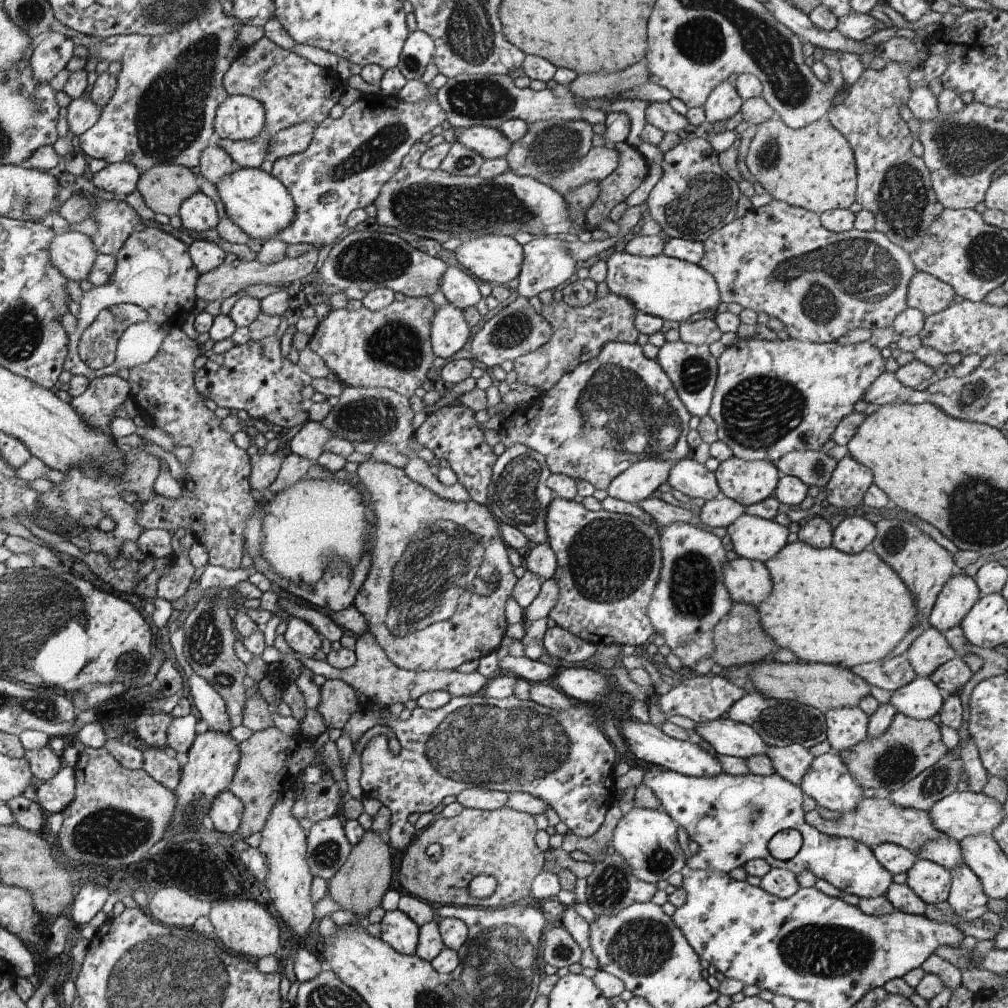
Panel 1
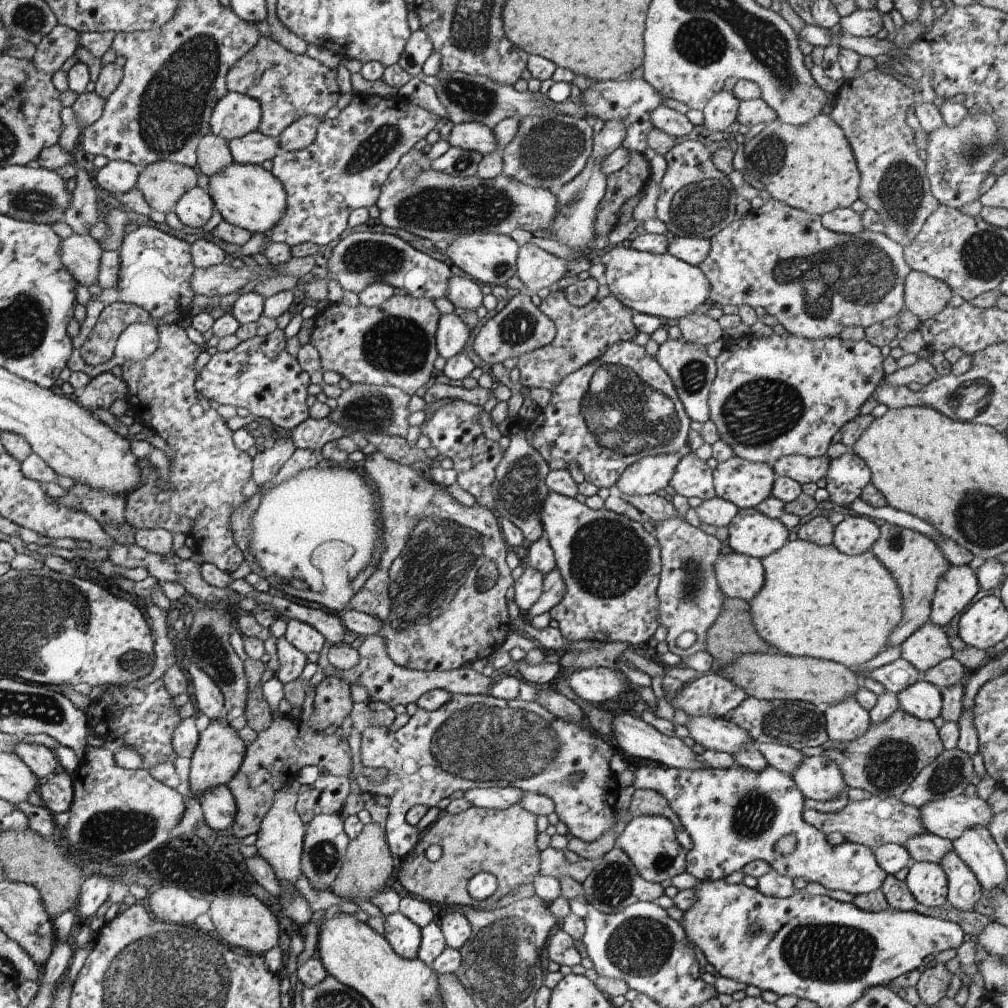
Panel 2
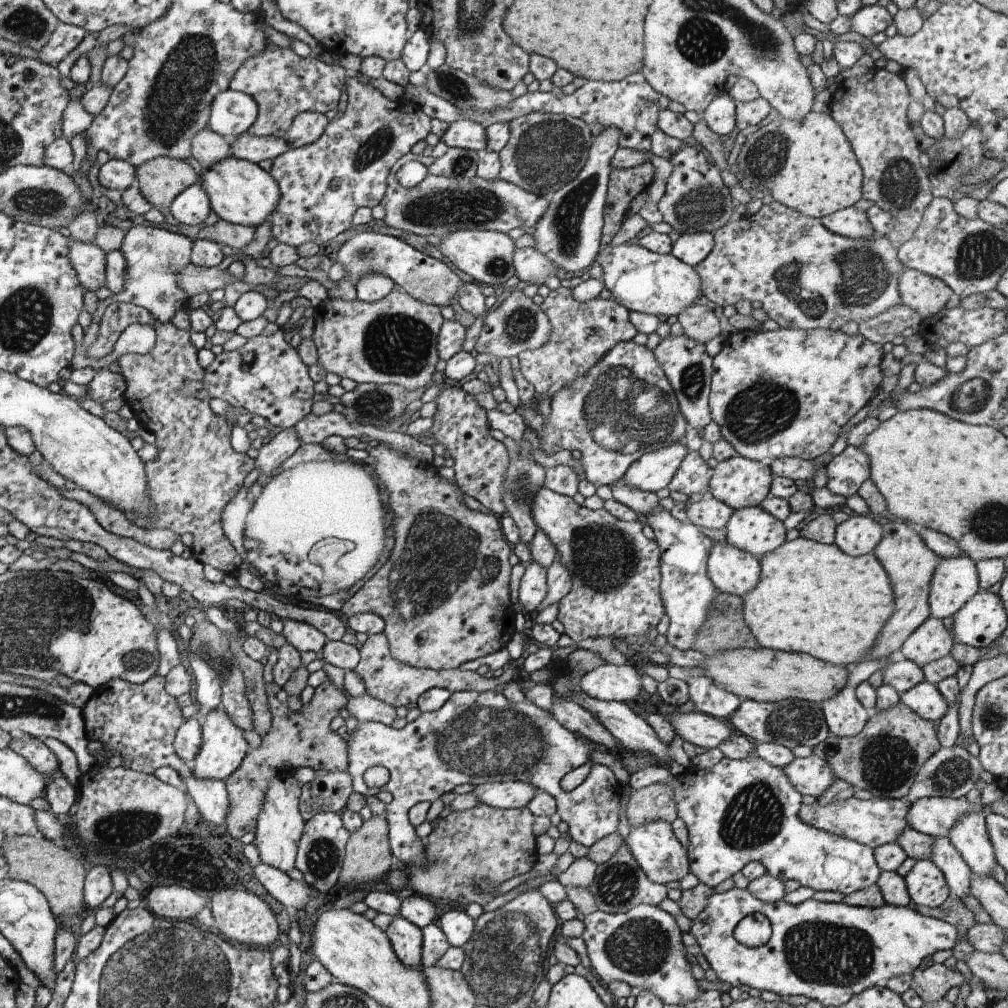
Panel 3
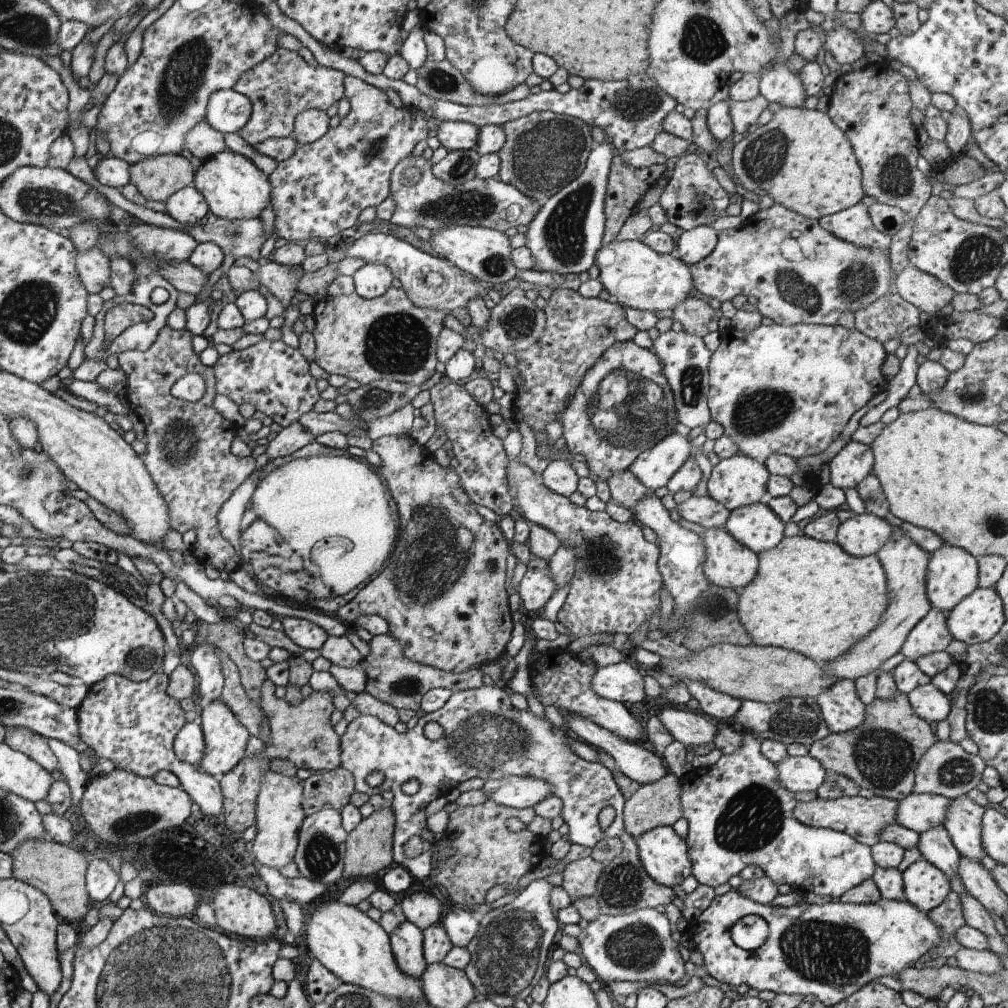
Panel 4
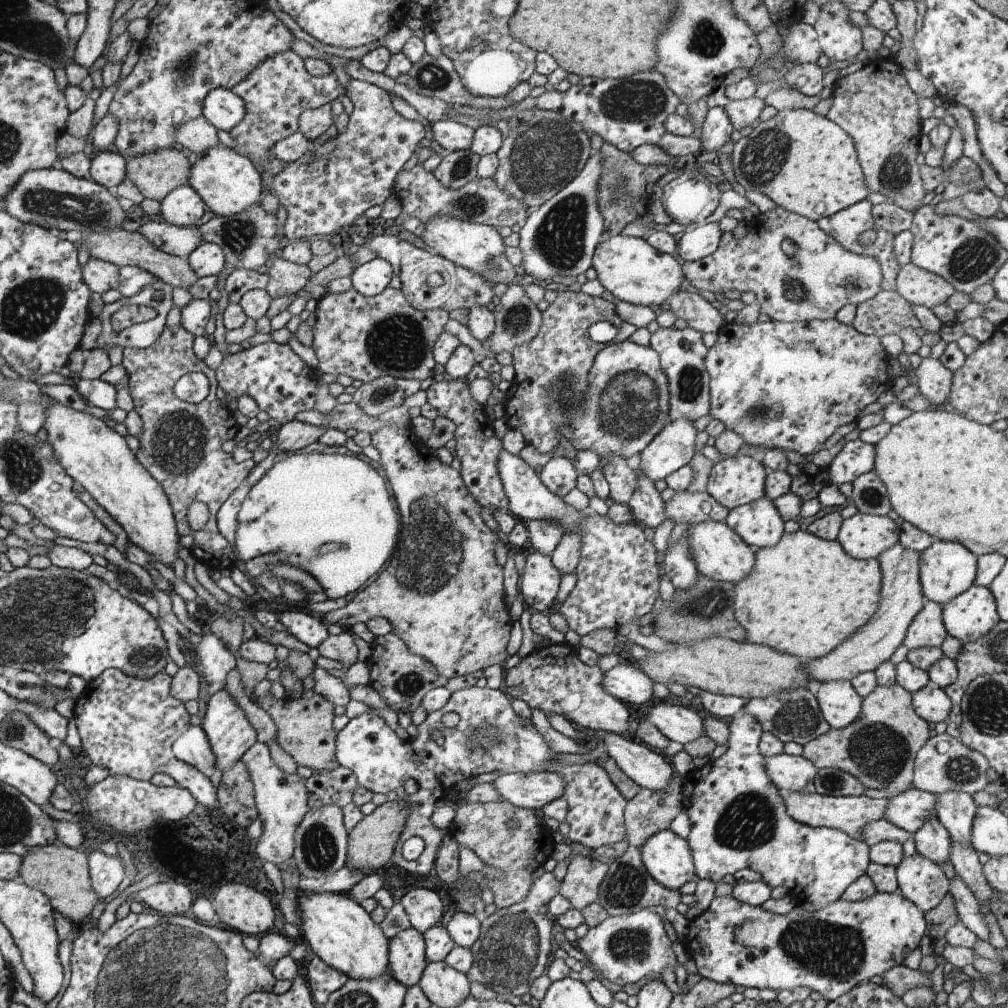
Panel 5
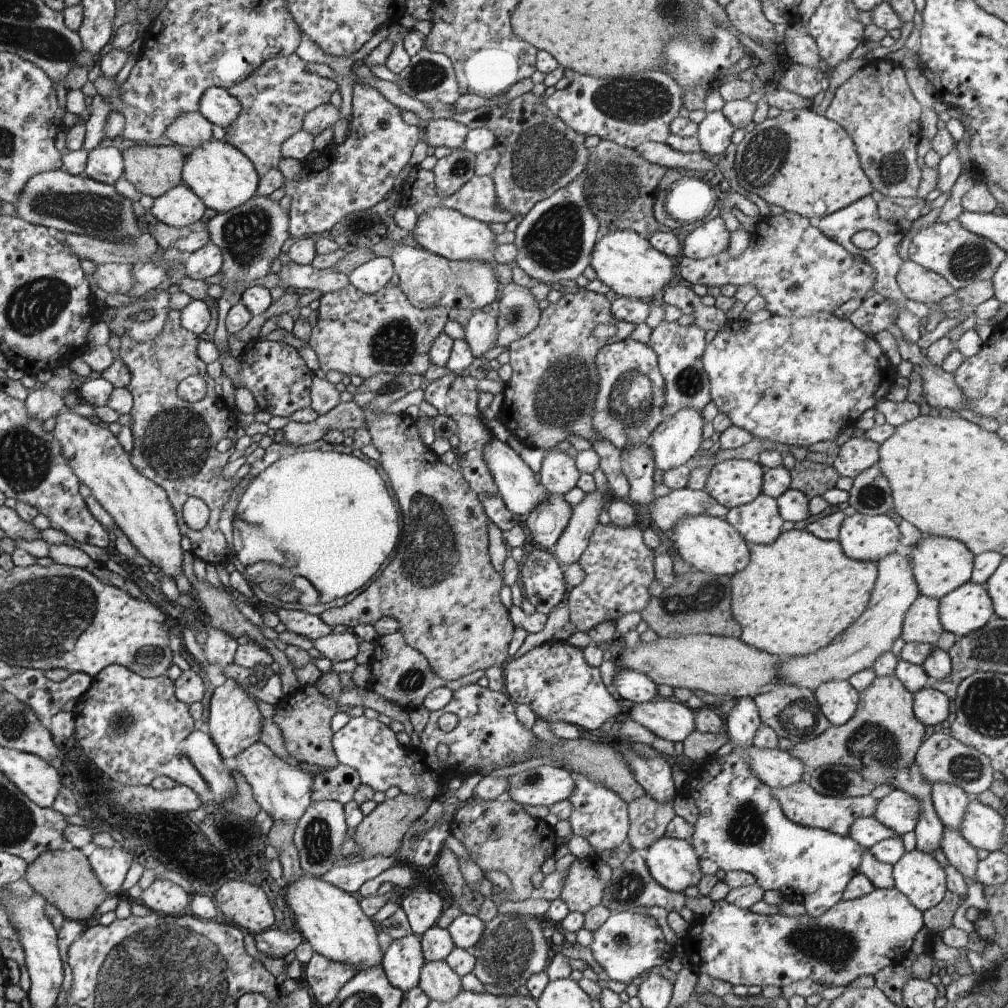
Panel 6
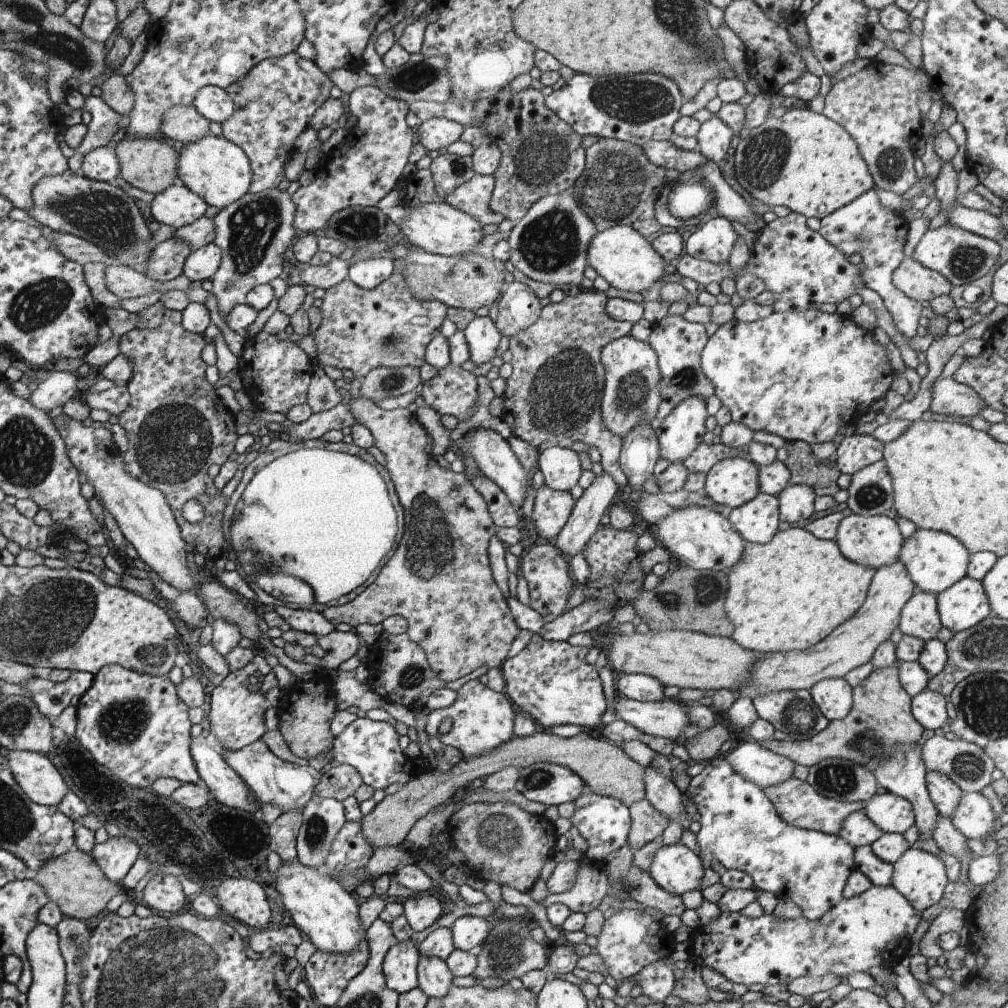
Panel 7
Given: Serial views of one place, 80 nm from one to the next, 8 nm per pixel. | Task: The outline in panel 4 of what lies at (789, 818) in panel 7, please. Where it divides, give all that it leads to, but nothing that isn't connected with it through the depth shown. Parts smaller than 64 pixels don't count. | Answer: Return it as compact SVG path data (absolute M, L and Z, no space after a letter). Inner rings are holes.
M857 795L836 800L820 800L816 797L808 802L796 802L792 818L810 827L844 832L856 842L872 847L876 842L882 841L878 836L880 836L880 830L884 830L884 826L892 826L898 822L898 801L880 796L862 798Z

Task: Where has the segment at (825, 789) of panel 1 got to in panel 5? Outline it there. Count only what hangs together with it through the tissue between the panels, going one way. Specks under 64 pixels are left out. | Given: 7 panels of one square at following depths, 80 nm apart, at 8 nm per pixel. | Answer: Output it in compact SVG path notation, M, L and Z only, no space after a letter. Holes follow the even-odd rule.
M778 756L764 758L764 766L772 782L781 792L802 792L803 788L818 778L818 768L804 756Z

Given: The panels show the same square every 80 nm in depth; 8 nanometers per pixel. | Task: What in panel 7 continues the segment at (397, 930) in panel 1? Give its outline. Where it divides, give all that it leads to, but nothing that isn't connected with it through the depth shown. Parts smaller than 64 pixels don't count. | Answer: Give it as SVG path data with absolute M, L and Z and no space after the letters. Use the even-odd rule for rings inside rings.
M412 940L398 941L383 959L383 974L386 976L388 987L399 994L419 987L421 953L416 943Z

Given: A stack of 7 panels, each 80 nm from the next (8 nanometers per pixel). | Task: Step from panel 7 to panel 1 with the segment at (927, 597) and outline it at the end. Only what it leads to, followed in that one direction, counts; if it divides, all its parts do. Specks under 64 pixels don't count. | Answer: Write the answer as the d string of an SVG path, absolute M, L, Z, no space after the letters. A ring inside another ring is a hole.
M937 628L924 630L907 648L905 654L918 678L928 677L941 664L958 656L946 636Z

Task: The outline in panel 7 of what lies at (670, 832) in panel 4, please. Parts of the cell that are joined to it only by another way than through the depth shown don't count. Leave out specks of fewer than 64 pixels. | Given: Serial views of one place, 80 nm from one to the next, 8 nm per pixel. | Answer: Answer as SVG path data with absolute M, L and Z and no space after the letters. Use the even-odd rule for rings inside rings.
M679 841L672 845L661 843L652 856L649 874L657 886L682 897L690 890L701 890L704 872L698 855Z

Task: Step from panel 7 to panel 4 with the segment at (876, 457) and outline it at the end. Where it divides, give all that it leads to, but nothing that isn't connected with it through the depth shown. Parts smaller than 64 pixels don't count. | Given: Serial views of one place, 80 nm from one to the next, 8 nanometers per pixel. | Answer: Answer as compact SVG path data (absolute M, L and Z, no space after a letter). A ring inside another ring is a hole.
M850 441L828 465L832 486L844 491L856 488L873 473L872 449L866 444Z

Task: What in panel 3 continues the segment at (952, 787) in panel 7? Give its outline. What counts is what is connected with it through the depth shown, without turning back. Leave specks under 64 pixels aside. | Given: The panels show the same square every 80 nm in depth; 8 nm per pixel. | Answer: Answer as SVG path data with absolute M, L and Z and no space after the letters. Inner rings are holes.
M982 811L966 813L949 830L948 837L956 850L960 851L964 862L968 863L972 872L981 877L988 875L993 877L992 870L998 862L990 842L985 815L986 812Z

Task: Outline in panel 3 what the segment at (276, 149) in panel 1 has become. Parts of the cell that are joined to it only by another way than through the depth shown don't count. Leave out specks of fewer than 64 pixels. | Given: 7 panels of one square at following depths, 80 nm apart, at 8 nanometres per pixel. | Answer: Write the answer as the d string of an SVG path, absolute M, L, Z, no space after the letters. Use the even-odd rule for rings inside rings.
M304 111L295 118L284 139L290 149L310 145L323 136L328 124L330 121L324 113Z

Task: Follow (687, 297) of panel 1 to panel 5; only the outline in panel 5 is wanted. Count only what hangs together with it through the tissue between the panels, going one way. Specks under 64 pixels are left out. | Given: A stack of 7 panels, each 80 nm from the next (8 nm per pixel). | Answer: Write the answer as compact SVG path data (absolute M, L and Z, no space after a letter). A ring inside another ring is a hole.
M617 235L602 241L593 257L593 268L598 272L597 280L622 302L638 306L651 304L667 307L672 294L687 286L682 262L675 255L654 250L647 240L632 236Z

